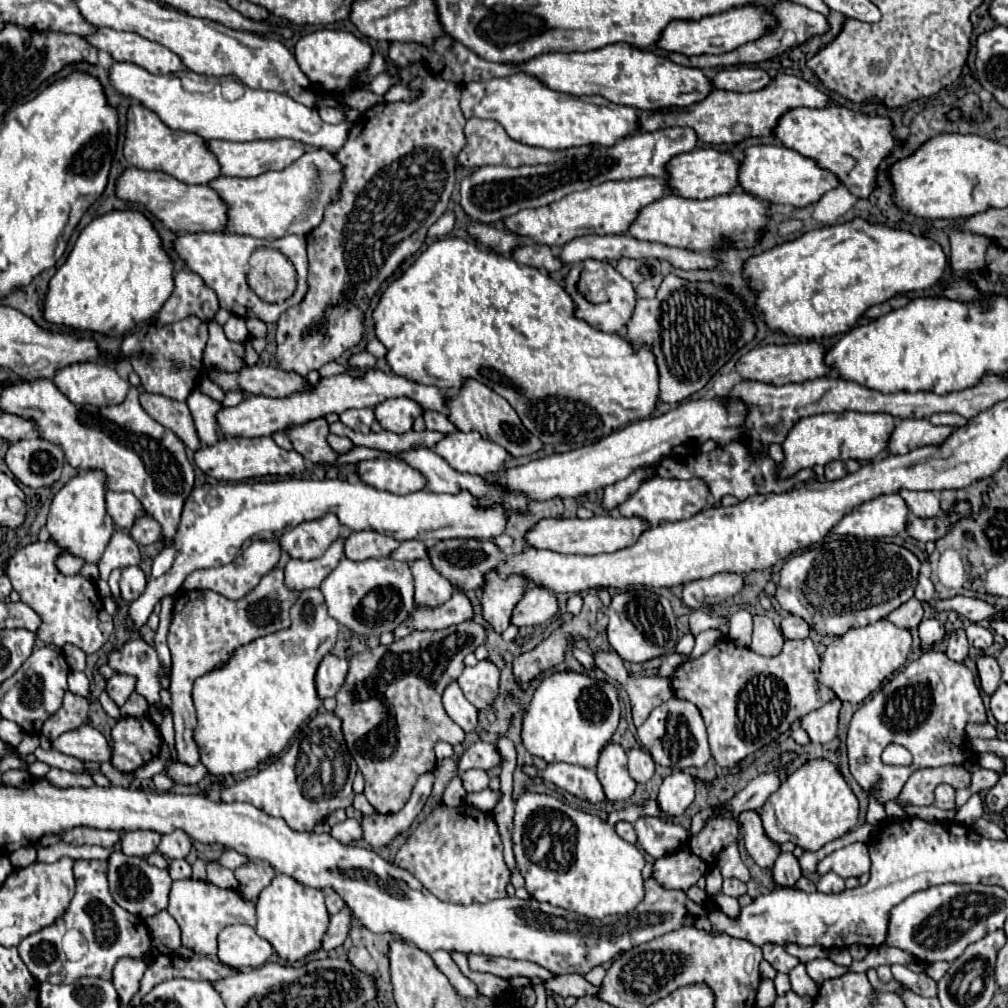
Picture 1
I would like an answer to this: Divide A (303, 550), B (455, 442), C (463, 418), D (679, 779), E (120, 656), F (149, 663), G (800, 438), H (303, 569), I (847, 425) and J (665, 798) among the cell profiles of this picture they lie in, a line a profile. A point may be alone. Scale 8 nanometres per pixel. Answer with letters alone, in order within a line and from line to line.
A
B
C
D J
E F
G I
H

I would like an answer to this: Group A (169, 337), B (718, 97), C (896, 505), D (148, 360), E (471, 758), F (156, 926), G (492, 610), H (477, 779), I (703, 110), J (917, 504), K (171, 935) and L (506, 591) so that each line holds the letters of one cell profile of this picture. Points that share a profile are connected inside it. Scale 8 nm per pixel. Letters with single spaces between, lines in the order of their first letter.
A D
B I
C
E
F K
G L
H
J

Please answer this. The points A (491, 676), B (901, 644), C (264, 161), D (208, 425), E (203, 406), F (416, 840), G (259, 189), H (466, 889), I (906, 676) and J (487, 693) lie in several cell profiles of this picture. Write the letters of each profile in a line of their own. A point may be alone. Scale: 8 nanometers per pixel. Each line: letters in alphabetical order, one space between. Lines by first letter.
A J
B
C
D E
F H
G
I

